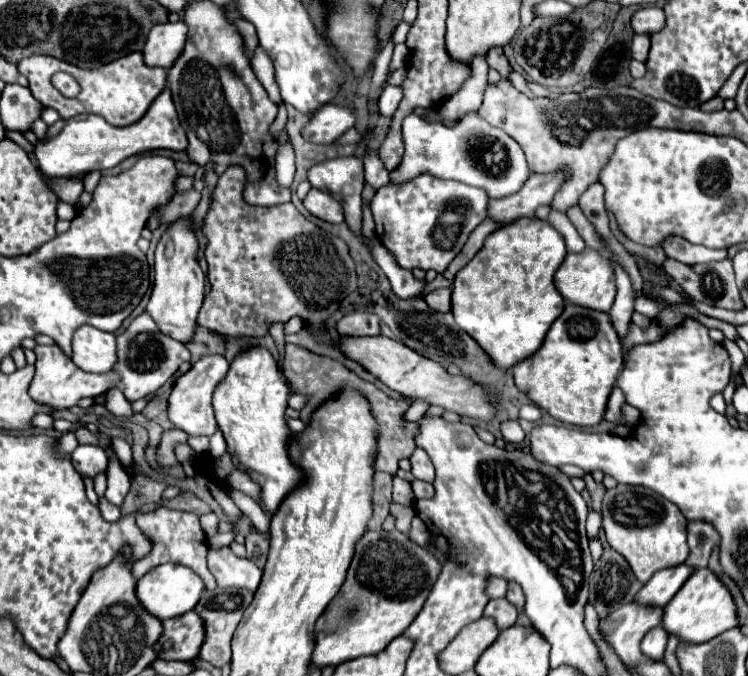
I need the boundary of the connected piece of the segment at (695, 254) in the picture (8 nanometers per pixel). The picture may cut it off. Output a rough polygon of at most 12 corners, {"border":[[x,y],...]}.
{"border":[[668,236],[662,248],[668,258],[700,264],[726,258],[728,250],[712,250],[680,236]]}

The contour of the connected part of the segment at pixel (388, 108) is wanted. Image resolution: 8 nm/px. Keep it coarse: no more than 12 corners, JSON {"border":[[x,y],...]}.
{"border":[[388,86],[380,96],[380,114],[392,118],[402,100],[400,86]]}

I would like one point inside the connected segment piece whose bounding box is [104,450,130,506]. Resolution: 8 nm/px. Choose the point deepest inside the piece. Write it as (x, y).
(118, 483)

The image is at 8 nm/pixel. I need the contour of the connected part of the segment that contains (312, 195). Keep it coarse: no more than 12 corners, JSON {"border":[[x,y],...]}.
{"border":[[312,188],[304,208],[320,220],[344,222],[342,206],[328,192]]}

